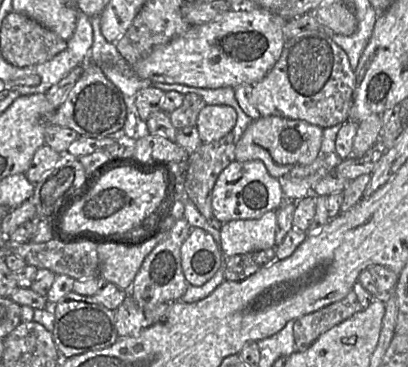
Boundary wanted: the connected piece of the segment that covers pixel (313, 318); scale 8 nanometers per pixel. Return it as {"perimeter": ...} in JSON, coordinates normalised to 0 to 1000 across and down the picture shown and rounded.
{"perimeter":[[[865,787],[836,817],[721,872],[718,916],[728,956],[748,956],[794,905],[890,839]]]}

